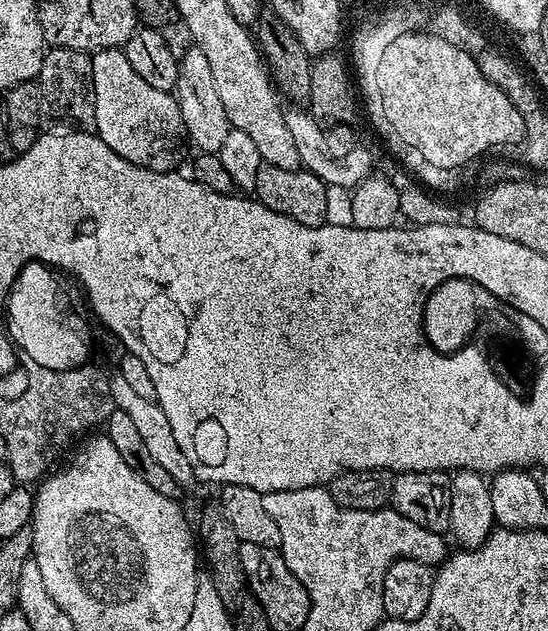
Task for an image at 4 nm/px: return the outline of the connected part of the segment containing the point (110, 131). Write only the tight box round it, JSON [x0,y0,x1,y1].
[91,47,186,172]

